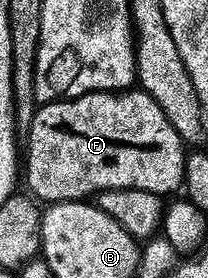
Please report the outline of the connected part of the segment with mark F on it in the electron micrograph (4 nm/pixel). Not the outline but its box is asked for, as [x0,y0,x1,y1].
[23,88,186,204]

